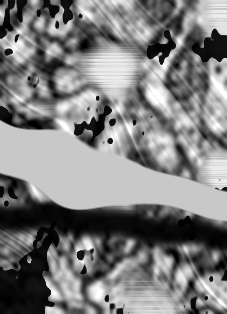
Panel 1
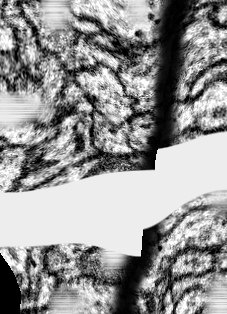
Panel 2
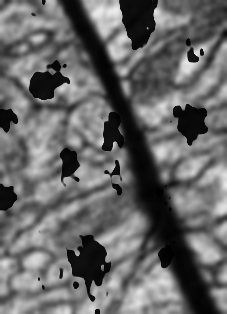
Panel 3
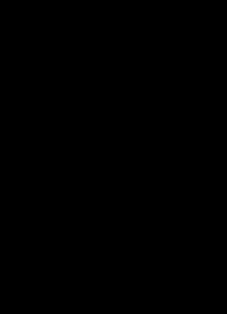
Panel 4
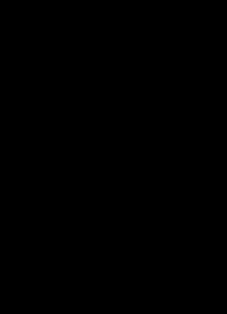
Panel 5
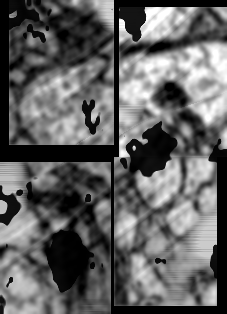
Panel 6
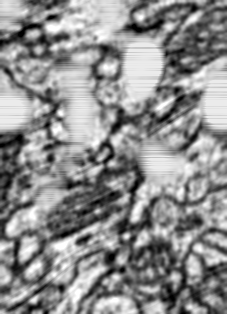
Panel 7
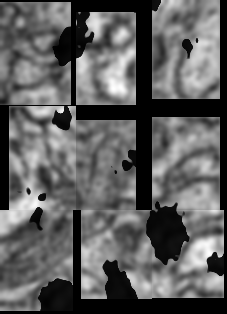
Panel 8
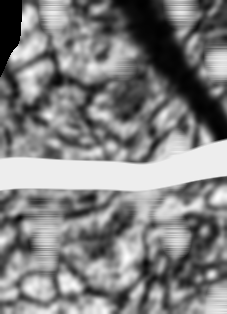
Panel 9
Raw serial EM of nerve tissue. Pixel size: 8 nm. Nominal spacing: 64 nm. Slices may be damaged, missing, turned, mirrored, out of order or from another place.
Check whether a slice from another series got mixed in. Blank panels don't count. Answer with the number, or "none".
6

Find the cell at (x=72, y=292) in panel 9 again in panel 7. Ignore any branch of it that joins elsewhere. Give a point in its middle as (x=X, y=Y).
(x=40, y=265)

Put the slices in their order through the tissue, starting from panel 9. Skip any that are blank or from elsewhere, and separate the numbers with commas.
9, 3, 7, 2, 8, 1

